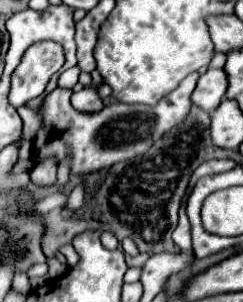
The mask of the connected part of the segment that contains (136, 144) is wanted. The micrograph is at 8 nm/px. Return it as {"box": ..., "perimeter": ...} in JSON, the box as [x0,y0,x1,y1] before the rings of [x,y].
{"box":[32,73,200,175],"perimeter":[[[190,73],[172,93],[168,93],[164,99],[160,99],[154,107],[150,105],[126,105],[126,103],[112,103],[106,105],[100,113],[86,115],[78,113],[70,105],[70,89],[54,89],[46,101],[44,101],[44,123],[34,139],[34,155],[32,161],[40,163],[42,159],[54,155],[58,161],[66,157],[66,153],[72,155],[72,173],[76,175],[88,175],[92,171],[110,167],[114,163],[134,159],[136,155],[142,155],[156,139],[160,139],[164,133],[168,133],[172,127],[176,127],[186,113],[192,107],[190,95],[196,87],[200,73]]]}

